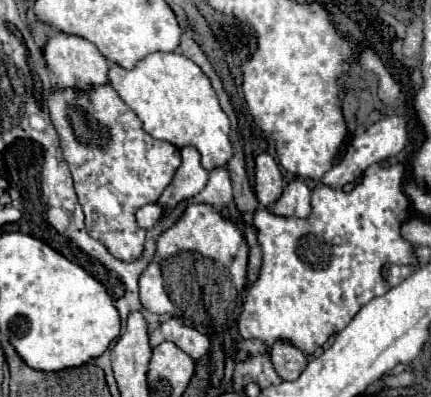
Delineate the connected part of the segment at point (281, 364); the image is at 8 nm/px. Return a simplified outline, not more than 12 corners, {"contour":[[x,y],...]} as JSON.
{"contour":[[290,343],[272,345],[278,375],[298,379],[306,357]]}

